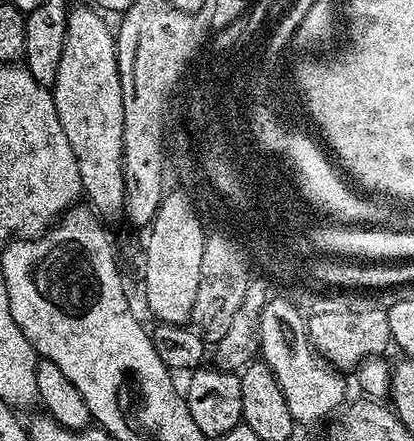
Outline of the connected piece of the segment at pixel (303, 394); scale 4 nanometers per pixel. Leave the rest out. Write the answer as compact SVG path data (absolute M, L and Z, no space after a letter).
M268 299L260 314L259 346L261 363L268 365L272 374L276 376L276 382L280 382L280 390L284 390L284 402L288 402L288 410L292 410L292 418L299 425L314 424L325 416L333 417L343 407L342 399L346 396L346 384L342 381L343 373L316 351L307 332L307 319L298 312L293 299Z

